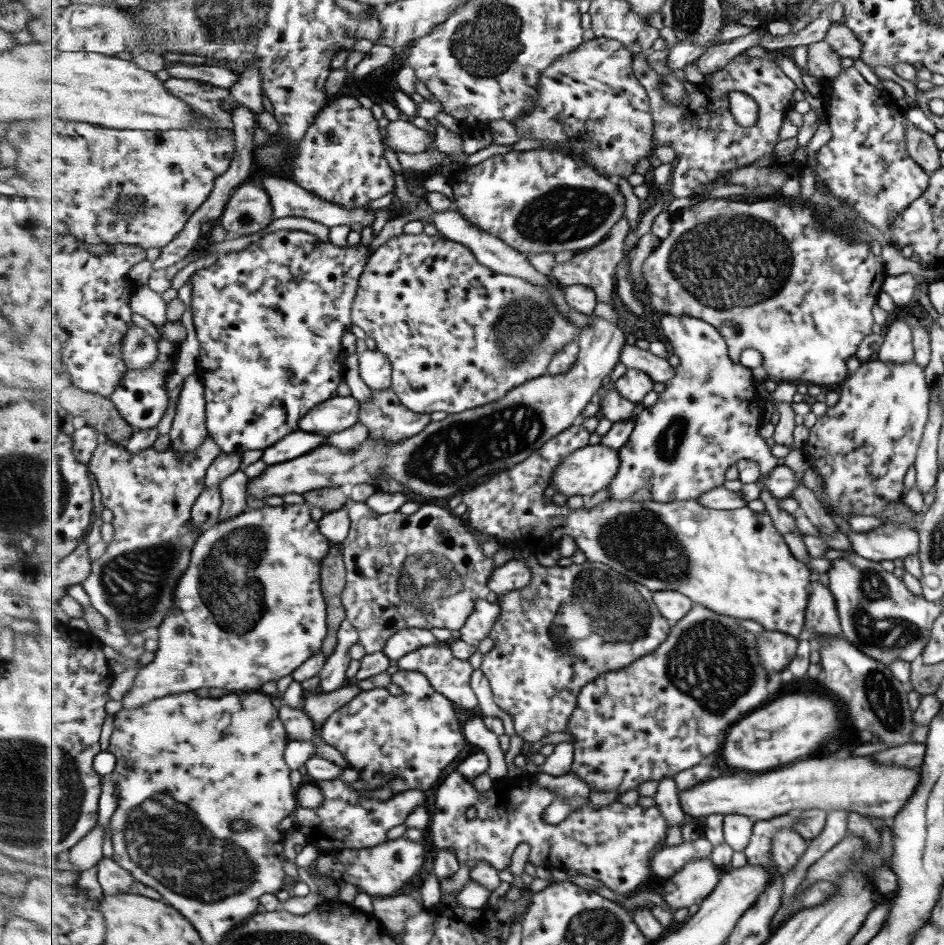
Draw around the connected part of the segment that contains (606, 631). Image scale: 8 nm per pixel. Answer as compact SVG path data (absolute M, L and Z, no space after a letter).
M523 550L516 555L516 559L521 561L528 561L533 570L533 581L526 585L524 588L516 589L507 592L506 595L502 595L498 598L501 602L503 613L497 620L496 626L491 632L491 638L495 645L493 648L485 654L485 661L481 670L486 674L489 679L494 694L494 701L504 712L507 712L512 717L515 723L515 730L518 735L522 736L526 741L531 743L538 743L544 740L548 735L552 735L558 732L568 731L570 727L570 721L577 714L578 702L580 702L582 691L585 690L588 684L596 681L599 676L632 666L637 660L648 656L649 654L656 653L661 648L673 633L673 626L668 622L668 619L662 614L658 603L655 601L654 592L648 590L644 584L636 584L636 582L630 582L628 578L620 580L618 576L624 576L620 572L616 572L614 568L610 568L603 562L592 562L586 560L585 563L575 564L570 566L556 565L554 567L546 567L538 562L538 558L534 552Z

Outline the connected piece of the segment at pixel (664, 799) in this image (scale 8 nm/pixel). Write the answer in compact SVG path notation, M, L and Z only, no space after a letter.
M667 776L659 780L657 793L654 797L666 815L666 822L670 822L667 846L680 846L685 841L681 824L685 822L688 814L684 810L681 792L678 790L678 784L676 784L674 777Z

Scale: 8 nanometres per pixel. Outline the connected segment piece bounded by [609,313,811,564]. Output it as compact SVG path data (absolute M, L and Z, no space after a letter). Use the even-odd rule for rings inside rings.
M663 313L660 331L663 332L663 337L673 344L674 354L680 358L681 364L677 367L676 376L667 382L657 403L640 414L630 442L621 448L621 472L609 487L610 497L616 500L664 503L697 500L698 497L705 496L726 484L726 472L730 470L730 466L738 464L742 459L752 459L760 463L763 470L759 486L760 498L766 504L766 511L773 516L782 534L785 534L794 554L808 564L811 557L810 549L805 534L798 528L796 517L780 506L778 497L770 493L766 487L762 487L762 482L766 482L769 474L780 466L780 460L774 454L773 447L760 434L764 400L756 388L754 370L731 358L729 343L722 331L705 319ZM648 470L653 471L650 479L644 476L644 472Z

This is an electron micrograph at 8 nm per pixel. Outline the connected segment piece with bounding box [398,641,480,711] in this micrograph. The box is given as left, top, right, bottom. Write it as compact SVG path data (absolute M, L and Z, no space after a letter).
M443 641L430 646L423 646L398 661L400 670L416 670L426 673L430 677L430 682L434 688L446 698L453 701L458 709L463 708L468 711L478 711L480 700L472 688L472 674L477 668L469 660L462 660L455 655L454 649Z

